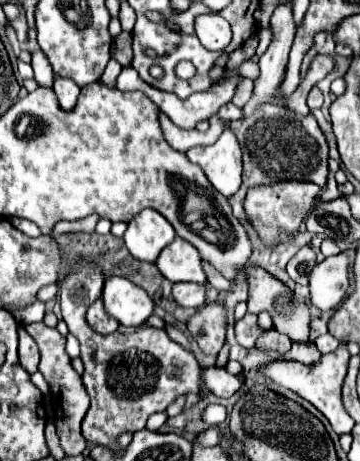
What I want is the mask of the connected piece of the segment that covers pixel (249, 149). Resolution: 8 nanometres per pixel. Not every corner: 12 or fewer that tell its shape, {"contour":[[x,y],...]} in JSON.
{"contour":[[261,105],[231,121],[243,183],[325,187],[329,145],[313,115]]}

